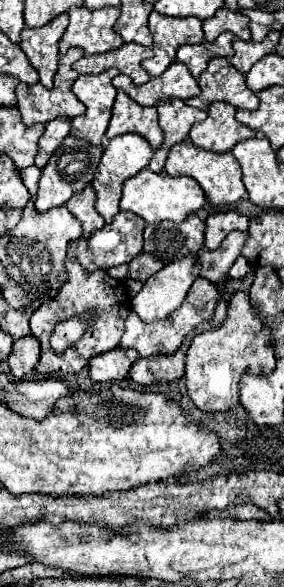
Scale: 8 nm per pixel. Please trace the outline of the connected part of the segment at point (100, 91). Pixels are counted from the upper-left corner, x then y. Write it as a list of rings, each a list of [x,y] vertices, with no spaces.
[[[108,69],[108,71],[98,73],[98,75],[80,75],[76,79],[76,83],[72,85],[72,91],[86,105],[86,113],[82,117],[74,117],[72,119],[72,135],[74,137],[92,141],[94,145],[102,145],[104,143],[104,133],[106,133],[108,123],[110,123],[112,103],[114,103],[114,97],[116,97],[116,89],[112,87],[112,79],[116,75],[118,75],[116,69]]]

